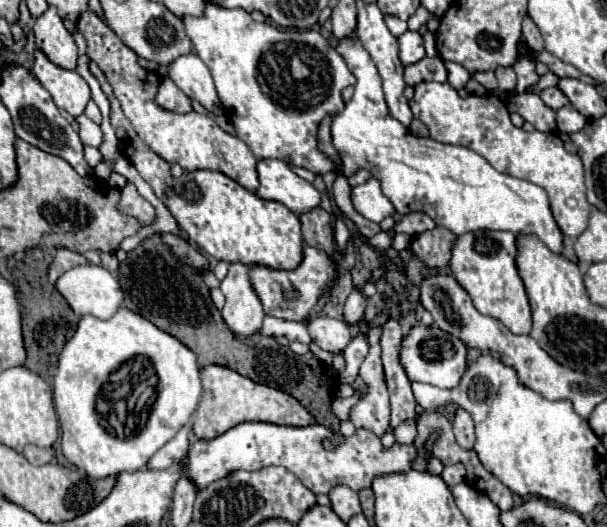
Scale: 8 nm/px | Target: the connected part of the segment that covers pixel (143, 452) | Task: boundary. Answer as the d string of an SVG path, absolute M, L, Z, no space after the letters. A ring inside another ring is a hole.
M120 307L118 313L106 321L86 315L80 319L74 337L64 345L54 375L54 407L62 427L62 453L68 463L94 479L122 471L140 471L148 459L190 421L200 395L202 385L196 355L178 339L160 331L142 315L128 311L128 307ZM130 359L134 359L134 369L126 367Z

